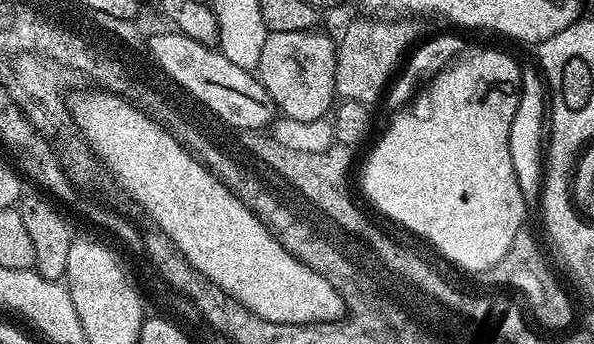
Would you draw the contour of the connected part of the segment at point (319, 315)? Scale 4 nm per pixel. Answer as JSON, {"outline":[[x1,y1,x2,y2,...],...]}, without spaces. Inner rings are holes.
{"outline":[[96,89,92,92,94,92,93,95,88,95,85,99,77,101,76,111,74,107,75,126,80,126,84,130,84,133,82,133,83,138,90,144,92,151,98,156,99,162,101,164,104,162,108,166,109,173,124,186,125,193,153,219,151,222,157,228,164,231,166,237,170,239,193,269,197,270,200,274,204,274,208,281,220,287,228,297,236,302,240,302,245,309,252,311,259,318,264,318,266,321,282,323,332,323,336,319,344,318,346,314,344,303,337,299,336,295,333,295,332,288,328,287,328,284,323,279,317,278,312,272,306,271,304,267,300,267,300,264,297,262,292,262,292,259,284,254,284,251,280,250,276,243,271,243,268,238,267,228,260,227,256,220,252,219,252,215,244,211,244,208,240,207,239,203,236,203,236,200,232,199,231,195,224,191,224,186,215,180,215,177,212,176,208,168,184,144,180,143,175,135,172,135,163,125,156,123,152,116,138,107,137,104,128,102,122,96,114,95,108,89]]}

